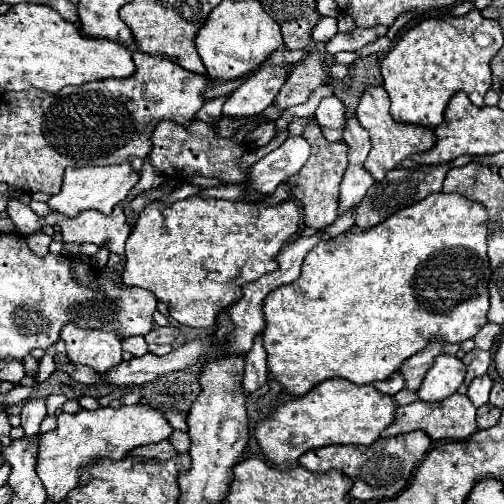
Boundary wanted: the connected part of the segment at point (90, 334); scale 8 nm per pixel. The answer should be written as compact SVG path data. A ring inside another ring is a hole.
M66 322L60 338L66 342L68 360L72 364L84 364L104 374L122 362L122 338L110 334L110 330L84 330L74 322Z

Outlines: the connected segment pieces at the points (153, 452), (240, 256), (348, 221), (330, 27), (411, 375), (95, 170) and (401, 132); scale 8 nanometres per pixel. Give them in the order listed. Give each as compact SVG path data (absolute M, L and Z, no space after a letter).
M164 440L164 442L156 442L156 444L148 444L148 446L138 446L136 450L128 452L126 456L142 456L148 460L170 460L170 458L178 456L178 452L168 440Z
M192 196L174 204L154 200L140 212L126 240L126 268L122 272L122 282L150 290L168 306L170 316L184 326L214 326L216 314L240 300L244 284L278 268L274 258L298 230L298 222L300 210L292 198L274 206L264 202L232 202L202 196Z
M356 207L348 210L342 216L338 217L337 220L327 228L323 230L324 234L322 236L322 240L326 241L330 238L336 237L341 233L344 233L348 228L351 228L354 223L354 212Z
M320 16L318 24L312 30L312 40L314 42L328 42L334 34L336 34L336 18Z
M430 342L426 346L426 350L422 350L420 354L414 354L412 358L408 358L402 364L400 372L402 372L404 380L406 380L406 388L410 388L410 390L418 390L420 388L420 384L422 384L426 372L430 370L434 358L440 356L442 350L444 350L442 342Z
M130 164L118 166L84 166L84 168L68 168L64 172L62 188L56 196L48 200L50 210L64 214L68 218L78 216L84 210L98 210L102 214L110 214L118 202L122 202L132 186L138 182L138 174L132 170Z
M370 86L362 92L360 104L356 108L356 116L358 116L360 124L370 132L372 150L370 150L364 166L374 176L376 182L380 182L386 176L386 172L396 168L404 158L408 158L410 154L416 154L416 152L426 152L436 142L436 136L430 128L416 126L416 124L400 124L390 116L390 98L382 86Z

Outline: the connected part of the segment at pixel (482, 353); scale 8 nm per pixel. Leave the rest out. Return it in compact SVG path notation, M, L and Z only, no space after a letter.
M472 350L464 356L464 364L466 364L466 378L464 378L464 384L470 384L474 378L478 376L484 376L488 372L488 366L490 366L490 352L486 350Z

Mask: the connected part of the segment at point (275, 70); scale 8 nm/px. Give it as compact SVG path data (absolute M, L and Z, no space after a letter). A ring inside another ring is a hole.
M264 66L252 72L244 84L224 102L224 116L258 116L276 98L276 92L286 82L288 70L282 66Z

